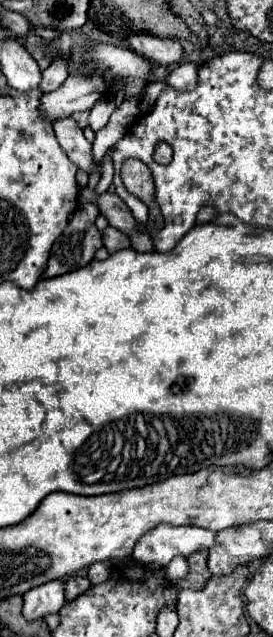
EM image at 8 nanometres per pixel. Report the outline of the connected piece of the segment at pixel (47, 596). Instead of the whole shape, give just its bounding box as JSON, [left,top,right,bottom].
[24,581,66,621]

